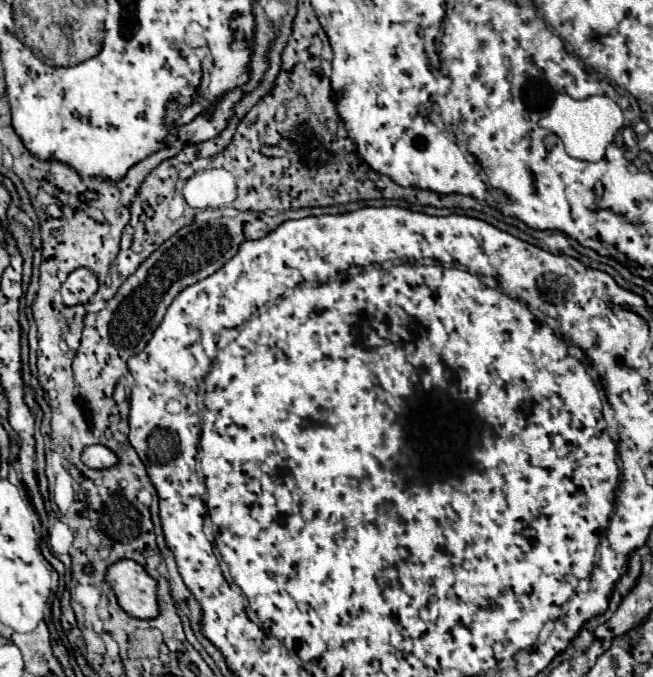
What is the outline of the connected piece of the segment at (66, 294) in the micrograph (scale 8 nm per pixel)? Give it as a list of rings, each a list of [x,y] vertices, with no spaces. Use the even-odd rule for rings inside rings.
[[[87,267],[75,269],[67,281],[61,285],[61,295],[65,305],[79,305],[87,303],[99,289],[99,279]]]

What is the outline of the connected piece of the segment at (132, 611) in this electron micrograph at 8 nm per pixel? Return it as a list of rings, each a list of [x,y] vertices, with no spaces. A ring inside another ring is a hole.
[[[123,559],[107,569],[107,581],[113,587],[123,611],[137,619],[155,619],[159,615],[157,581],[135,561]]]

